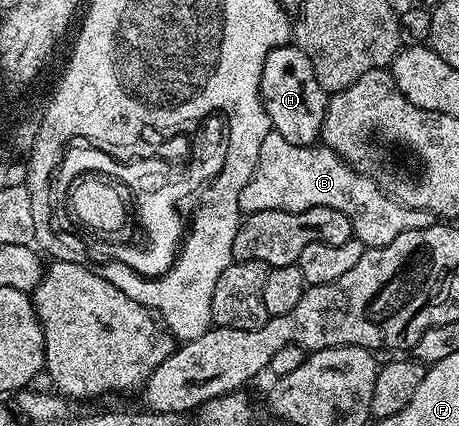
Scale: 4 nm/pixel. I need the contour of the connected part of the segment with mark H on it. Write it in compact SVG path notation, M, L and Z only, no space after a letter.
M287 44L282 47L272 48L263 63L262 74L260 75L260 98L264 104L267 116L272 119L272 127L286 142L295 144L316 144L321 139L320 131L324 125L325 111L328 108L328 93L321 83L304 51L294 44Z

